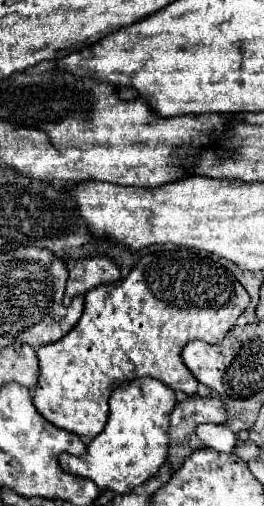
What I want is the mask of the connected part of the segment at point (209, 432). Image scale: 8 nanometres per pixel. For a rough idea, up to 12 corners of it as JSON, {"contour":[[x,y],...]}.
{"contour":[[200,425],[200,441],[234,453],[238,439],[224,425]]}

